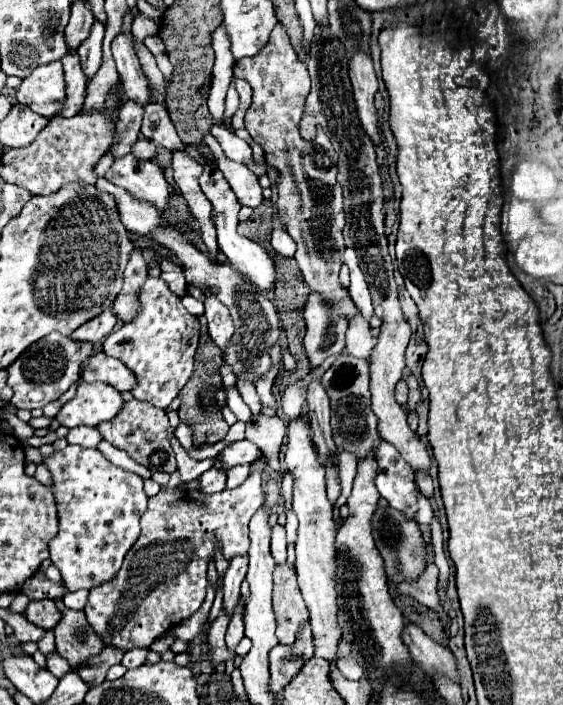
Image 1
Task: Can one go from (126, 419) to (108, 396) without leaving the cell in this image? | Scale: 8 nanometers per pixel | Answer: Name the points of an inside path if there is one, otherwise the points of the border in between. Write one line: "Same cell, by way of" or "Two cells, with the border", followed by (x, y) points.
Two cells, with the border (97, 427), (100, 423), (115, 419), (115, 416), (117, 416), (117, 414), (119, 414), (119, 412), (121, 411), (124, 402)

